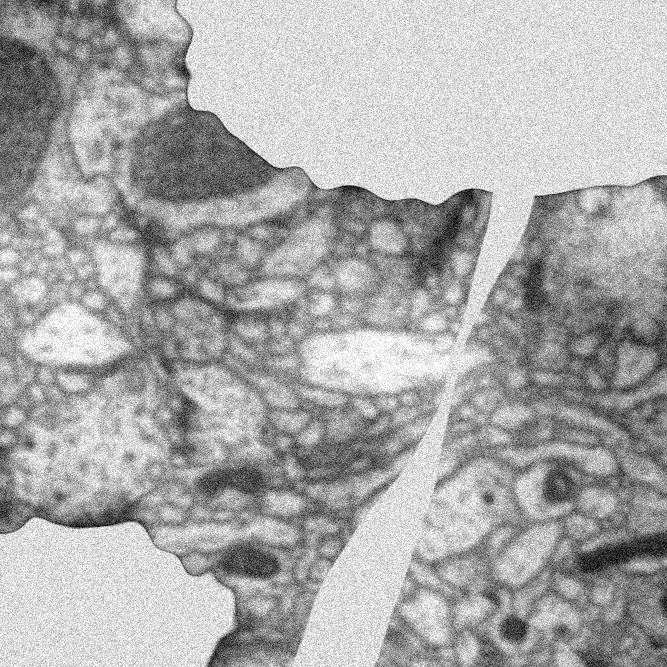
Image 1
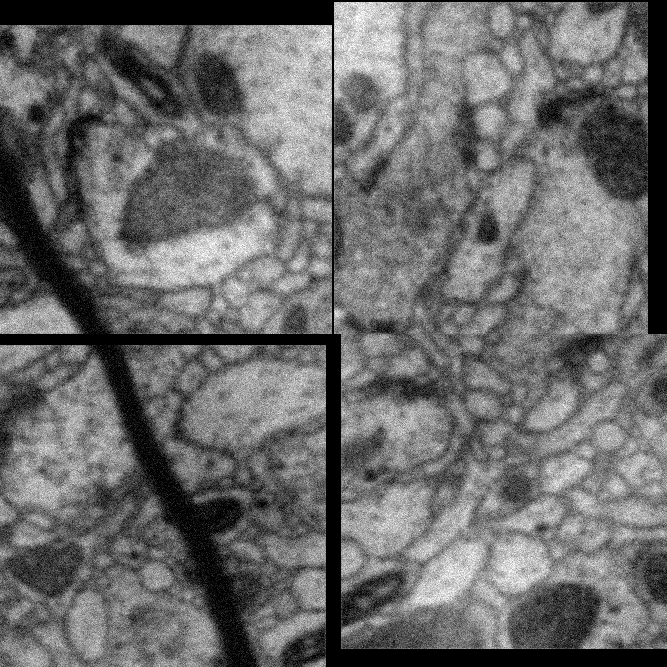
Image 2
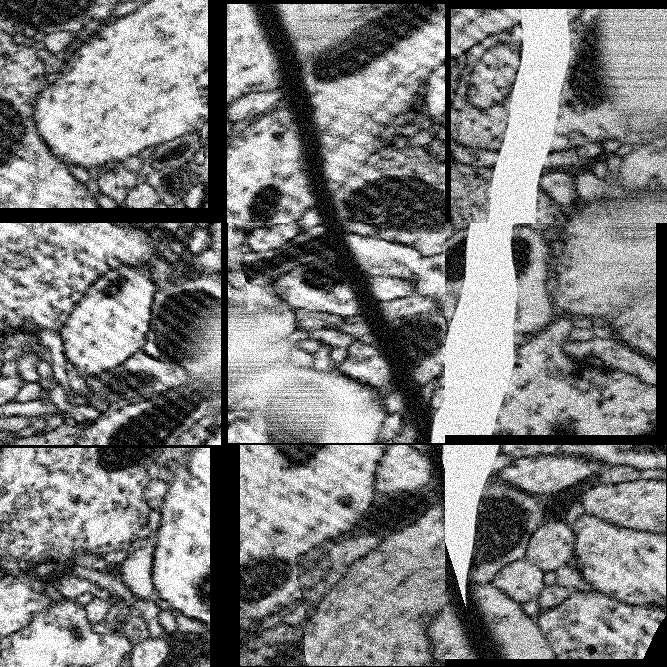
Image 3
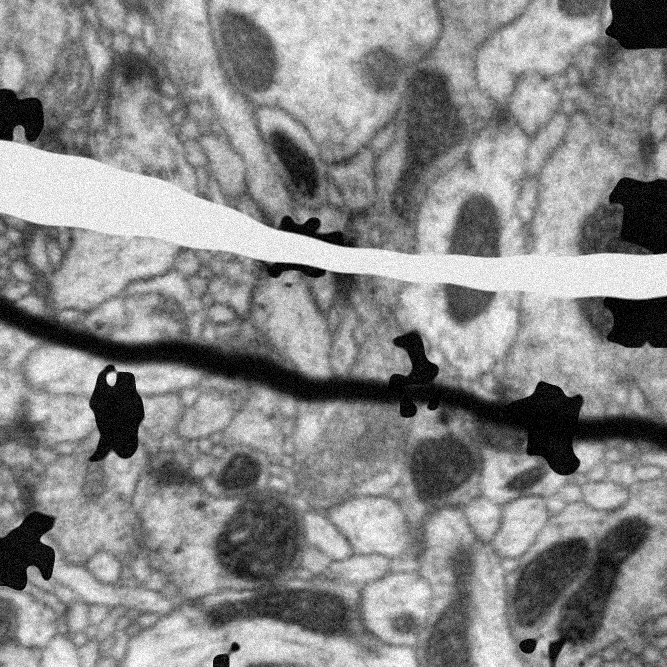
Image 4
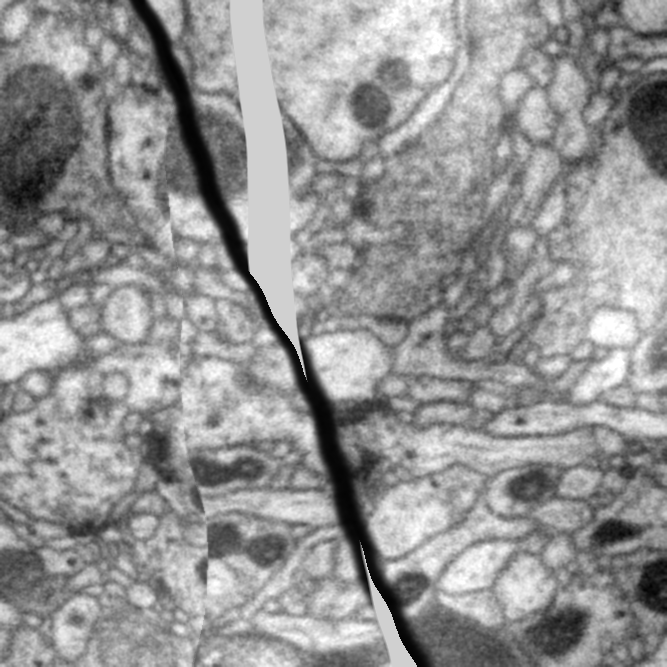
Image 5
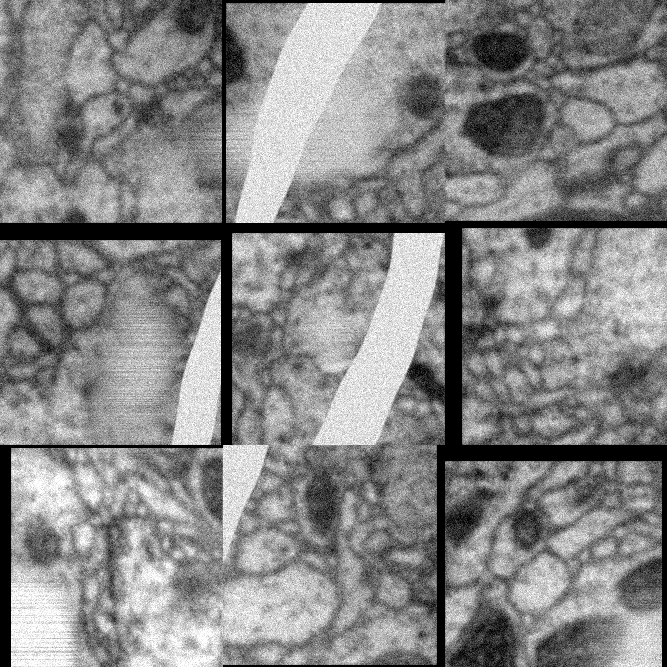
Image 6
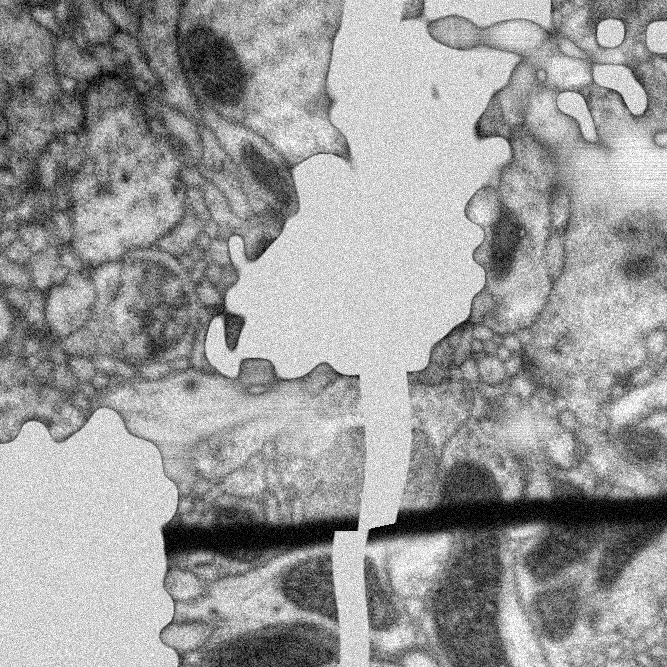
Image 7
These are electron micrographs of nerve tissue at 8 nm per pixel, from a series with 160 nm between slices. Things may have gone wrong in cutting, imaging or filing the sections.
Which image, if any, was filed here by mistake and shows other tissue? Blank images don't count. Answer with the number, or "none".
3

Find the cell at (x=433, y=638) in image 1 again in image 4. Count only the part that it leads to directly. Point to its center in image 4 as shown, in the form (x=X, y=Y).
(x=321, y=533)

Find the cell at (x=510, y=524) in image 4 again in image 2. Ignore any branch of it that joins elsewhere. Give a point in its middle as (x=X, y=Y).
(x=518, y=564)

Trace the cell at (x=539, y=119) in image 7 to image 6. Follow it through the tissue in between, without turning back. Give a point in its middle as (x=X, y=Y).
(x=101, y=117)

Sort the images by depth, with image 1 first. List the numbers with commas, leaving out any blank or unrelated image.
1, 5, 2, 6, 7, 4

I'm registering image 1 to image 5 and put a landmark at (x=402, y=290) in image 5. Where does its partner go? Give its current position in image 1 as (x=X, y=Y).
(x=396, y=283)

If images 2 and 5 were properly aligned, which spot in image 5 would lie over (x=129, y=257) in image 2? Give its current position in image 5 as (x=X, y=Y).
(x=154, y=228)

